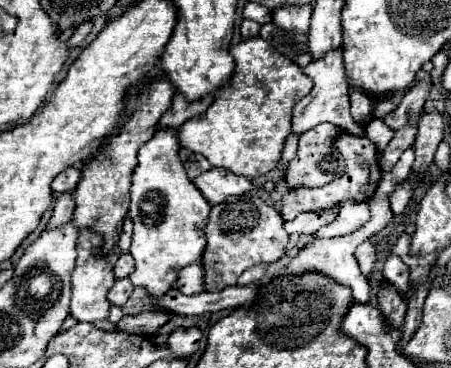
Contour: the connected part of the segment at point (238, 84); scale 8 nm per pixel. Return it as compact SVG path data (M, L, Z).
M260 36L238 42L230 48L230 54L236 62L230 84L226 84L204 114L186 120L178 130L180 146L202 154L214 166L192 180L212 206L228 196L242 196L252 188L252 178L278 166L286 136L292 130L292 108L312 90L312 80L302 68L276 52Z

